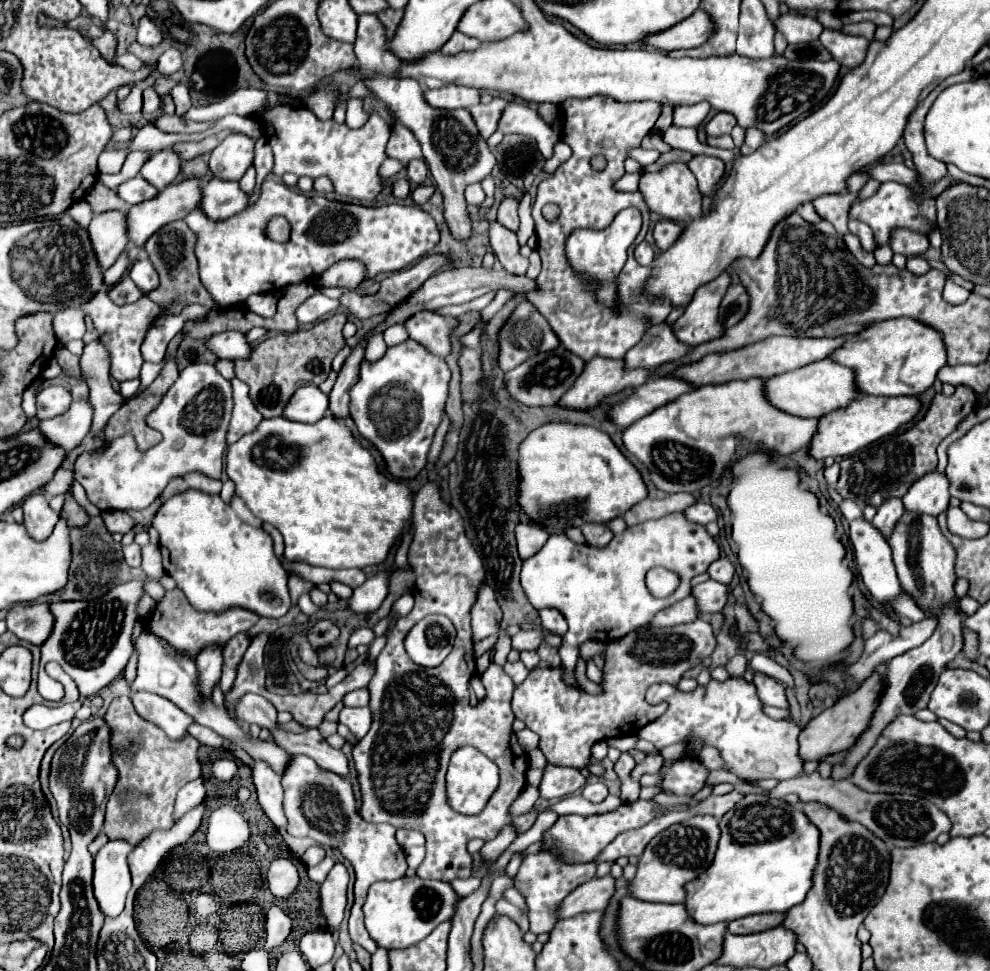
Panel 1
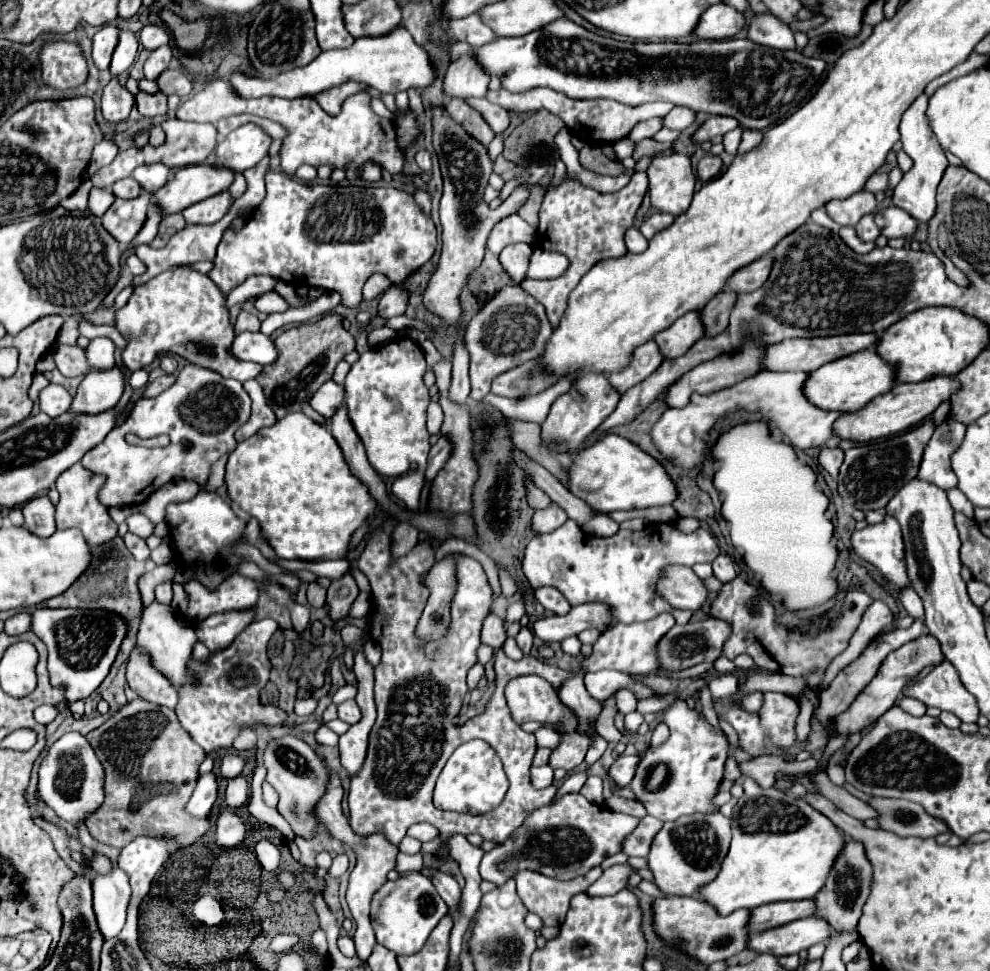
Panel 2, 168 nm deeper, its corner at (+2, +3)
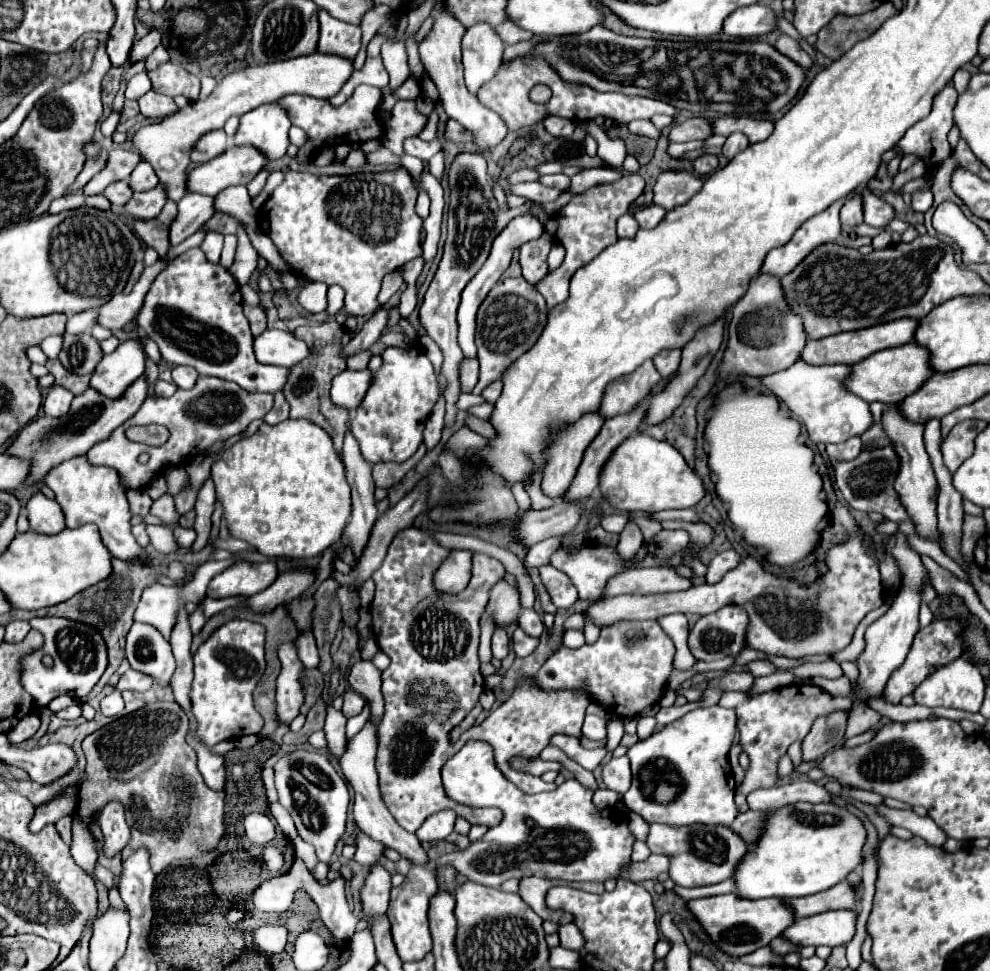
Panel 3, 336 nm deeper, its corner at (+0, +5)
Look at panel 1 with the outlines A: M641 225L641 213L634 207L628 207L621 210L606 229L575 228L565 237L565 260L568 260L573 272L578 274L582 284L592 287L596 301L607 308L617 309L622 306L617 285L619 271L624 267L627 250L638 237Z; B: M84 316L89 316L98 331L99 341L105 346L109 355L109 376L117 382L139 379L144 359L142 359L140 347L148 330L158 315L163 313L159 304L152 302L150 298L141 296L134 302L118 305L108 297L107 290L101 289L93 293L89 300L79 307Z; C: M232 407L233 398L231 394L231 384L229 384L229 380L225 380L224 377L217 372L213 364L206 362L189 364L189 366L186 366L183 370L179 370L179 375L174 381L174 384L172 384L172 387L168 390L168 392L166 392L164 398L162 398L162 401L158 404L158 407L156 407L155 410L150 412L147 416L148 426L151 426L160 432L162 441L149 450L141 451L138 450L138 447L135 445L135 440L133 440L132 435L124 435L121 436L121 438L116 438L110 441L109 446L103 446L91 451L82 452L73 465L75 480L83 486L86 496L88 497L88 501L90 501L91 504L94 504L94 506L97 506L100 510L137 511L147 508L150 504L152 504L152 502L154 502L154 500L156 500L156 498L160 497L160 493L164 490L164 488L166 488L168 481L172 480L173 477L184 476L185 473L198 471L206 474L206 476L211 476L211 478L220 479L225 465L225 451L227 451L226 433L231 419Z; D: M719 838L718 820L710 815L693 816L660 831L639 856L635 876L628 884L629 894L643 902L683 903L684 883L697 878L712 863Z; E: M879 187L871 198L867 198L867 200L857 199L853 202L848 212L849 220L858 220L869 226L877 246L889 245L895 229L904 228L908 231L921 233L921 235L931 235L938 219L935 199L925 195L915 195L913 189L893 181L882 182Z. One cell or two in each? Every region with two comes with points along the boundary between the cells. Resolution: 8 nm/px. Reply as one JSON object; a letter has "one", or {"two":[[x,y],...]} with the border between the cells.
{"A":"one","B":"one","C":"one","D":"one","E":"one"}

